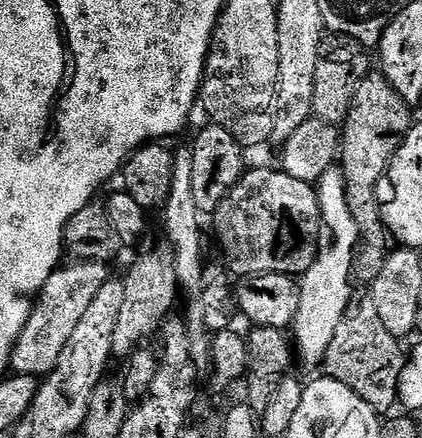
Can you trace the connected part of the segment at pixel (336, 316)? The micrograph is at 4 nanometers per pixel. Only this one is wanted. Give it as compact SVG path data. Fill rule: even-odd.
M335 166L327 170L318 180L318 201L322 211L322 231L318 237L318 256L308 266L308 270L300 277L300 310L296 310L296 318L292 325L292 340L296 345L296 356L302 359L306 368L314 368L326 356L326 351L335 347L336 341L343 329L342 319L350 309L354 296L356 273L354 257L358 254L358 227L356 218L352 218L352 210L346 197L346 183L341 167Z

